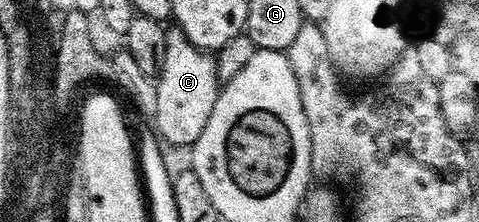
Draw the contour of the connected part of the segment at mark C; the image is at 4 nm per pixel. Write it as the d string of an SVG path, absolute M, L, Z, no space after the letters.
M170 28L163 67L155 82L158 99L151 121L157 124L156 136L166 146L192 147L195 139L203 135L203 127L207 127L207 119L211 119L211 107L215 107L219 92L216 60L206 50L195 47L195 43L191 43L181 29Z

